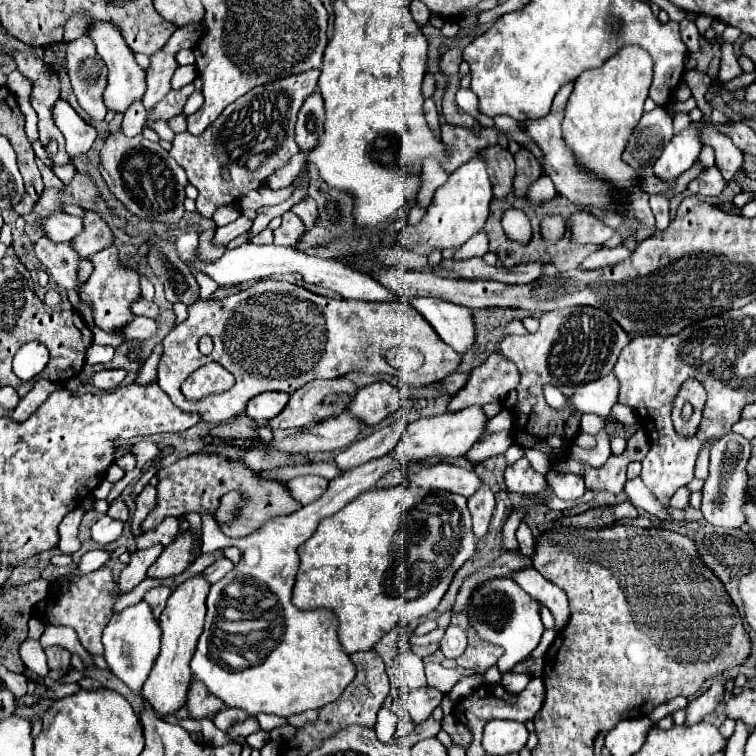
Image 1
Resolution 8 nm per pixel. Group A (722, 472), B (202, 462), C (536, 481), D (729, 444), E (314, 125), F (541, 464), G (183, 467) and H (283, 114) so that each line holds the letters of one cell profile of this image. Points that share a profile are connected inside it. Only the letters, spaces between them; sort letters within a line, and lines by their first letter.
A D
B G
C
E
F
H

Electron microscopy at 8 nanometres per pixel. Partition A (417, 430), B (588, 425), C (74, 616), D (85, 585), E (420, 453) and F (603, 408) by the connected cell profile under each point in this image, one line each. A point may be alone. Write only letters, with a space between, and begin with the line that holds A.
A E
B
C D
F

